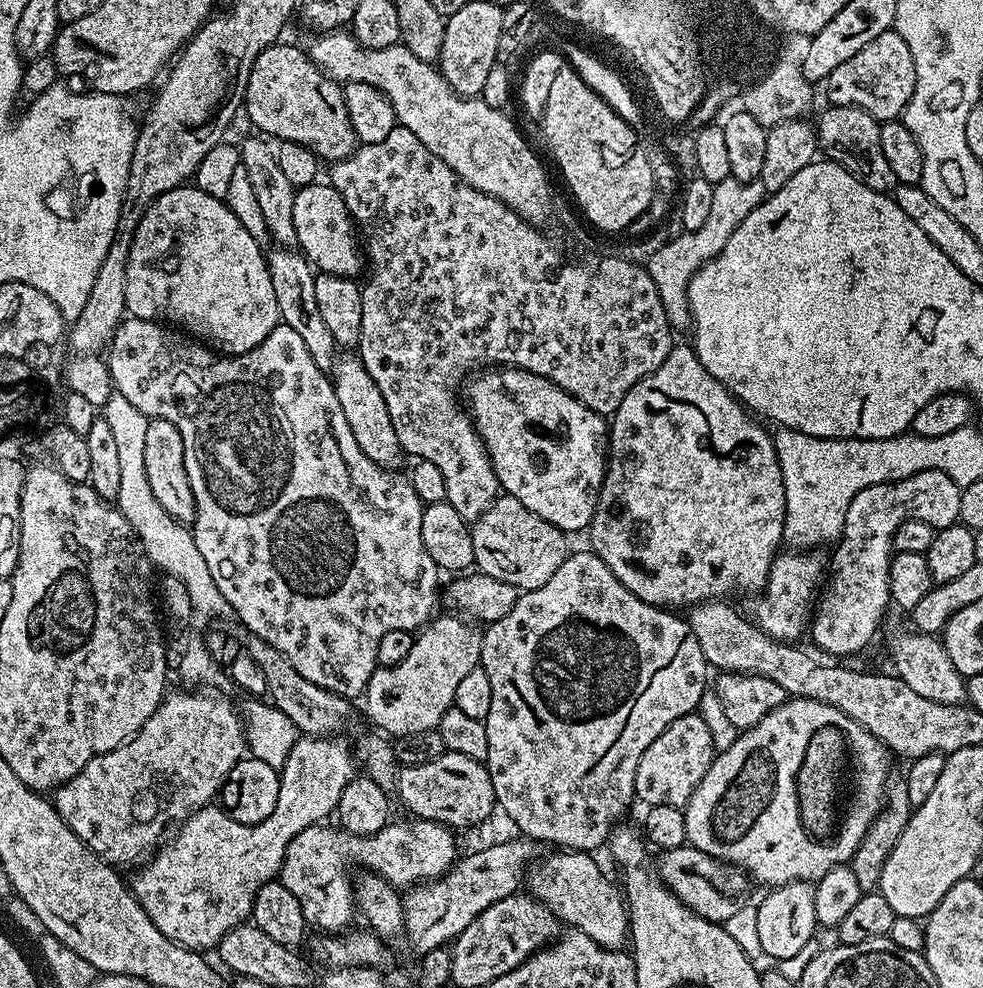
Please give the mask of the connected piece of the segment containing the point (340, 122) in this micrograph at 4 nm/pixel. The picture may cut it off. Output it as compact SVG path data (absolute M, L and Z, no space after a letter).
M284 43L271 44L252 63L243 111L248 111L249 122L257 128L253 129L265 137L298 142L324 162L344 160L356 151L358 141L350 126L343 87L309 59L303 47Z

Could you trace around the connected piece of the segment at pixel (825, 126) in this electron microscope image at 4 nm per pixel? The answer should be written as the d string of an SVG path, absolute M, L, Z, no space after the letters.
M828 106L825 109L820 116L820 121L815 121L814 124L819 151L827 159L842 166L850 174L854 174L854 178L858 178L858 182L862 182L870 190L891 193L897 182L894 178L894 170L890 170L885 156L882 155L881 121L873 118L866 110L854 106L837 108Z

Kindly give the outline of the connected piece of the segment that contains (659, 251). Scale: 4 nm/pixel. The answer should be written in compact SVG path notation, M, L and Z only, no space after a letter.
M727 176L722 182L714 185L714 199L712 199L710 214L698 230L681 231L680 236L665 242L661 248L656 248L646 259L646 267L650 278L654 278L654 286L658 286L658 298L662 298L662 306L666 310L666 318L673 329L688 328L692 323L692 311L688 305L688 287L694 274L708 260L712 260L730 242L730 234L742 226L746 214L757 208L766 198L762 182L751 180L742 182L733 176Z

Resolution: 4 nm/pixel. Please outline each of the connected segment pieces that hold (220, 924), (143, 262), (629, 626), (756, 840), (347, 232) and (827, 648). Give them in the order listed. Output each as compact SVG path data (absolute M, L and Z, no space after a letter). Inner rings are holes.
M301 738L296 742L296 748L290 750L290 758L287 764L283 768L279 769L280 773L280 804L274 806L274 814L270 814L270 818L266 818L262 822L258 822L255 826L249 826L242 822L234 822L228 817L227 812L223 810L217 810L215 807L209 806L200 809L199 812L192 813L191 817L183 821L180 833L176 836L176 841L167 848L167 846L161 847L159 851L153 855L152 859L147 861L139 869L140 872L136 876L136 884L134 883L134 891L136 899L141 901L146 910L146 914L152 916L154 926L158 926L158 930L162 930L162 934L166 934L166 938L176 941L184 948L191 948L193 950L205 950L204 948L215 949L220 939L224 934L231 930L232 927L241 923L242 918L247 917L251 908L254 906L254 898L256 892L267 882L267 880L279 877L280 874L280 862L284 859L286 854L286 846L294 838L294 834L302 834L302 830L306 826L310 826L314 822L327 821L330 814L335 813L336 810L336 798L342 794L344 787L349 784L354 775L354 752L347 744L346 741L340 740L344 738Z
M181 186L162 194L142 214L138 222L138 230L134 230L134 242L130 246L130 258L126 262L126 312L128 316L137 316L143 320L167 322L207 342L217 353L225 356L241 356L254 350L254 346L261 344L266 334L270 334L270 330L274 330L276 325L281 323L278 298L274 298L274 282L270 278L265 249L250 236L246 227L238 222L238 218L227 208L224 200L214 198L195 186Z
M591 550L573 551L554 570L554 578L546 582L546 586L538 586L538 590L530 590L520 594L514 602L513 609L504 618L489 623L482 632L482 654L479 667L486 670L490 677L490 714L483 721L486 726L486 742L488 743L488 759L486 767L499 811L505 812L516 823L517 833L527 839L543 844L556 844L557 849L574 852L595 853L596 847L603 845L611 837L612 829L617 827L624 808L634 804L634 774L638 774L638 761L646 754L646 746L674 722L674 718L682 718L687 712L695 712L700 707L702 694L709 687L710 665L702 654L702 646L698 646L698 638L694 638L694 630L688 625L687 619L675 611L663 606L642 602L598 558Z
M789 698L782 706L770 710L762 722L743 729L730 750L716 753L710 770L706 770L702 782L698 782L694 794L690 794L683 807L686 841L715 860L724 860L744 869L755 883L757 880L760 884L768 884L764 886L769 889L795 880L821 880L826 873L834 870L834 866L848 864L862 838L866 838L884 799L884 788L890 775L888 759L890 753L884 743L854 722L854 718L842 714L842 710L810 698ZM808 752L824 752L820 760L824 784L816 780L808 788L810 795L824 796L820 804L821 816L816 820L817 826L824 832L811 832L800 817L800 788L796 779L808 760ZM835 812L840 815L840 829L828 832Z
M317 182L305 188L297 188L295 193L294 230L297 231L299 251L321 273L355 277L360 260L362 264L362 248L358 243L358 232L352 215L346 210L346 202L342 202L338 190L334 190L331 183Z
M928 470L905 480L897 480L894 484L875 484L854 494L854 502L850 502L850 510L846 511L844 531L835 545L836 553L830 556L830 575L827 577L826 587L815 605L814 615L810 620L810 636L812 632L813 642L822 651L829 652L832 655L829 657L852 656L855 652L862 651L871 642L872 635L879 630L880 623L884 620L884 611L890 608L892 598L888 581L888 563L894 555L892 535L898 530L898 526L902 526L902 522L907 520L921 520L937 530L950 527L954 518L960 515L961 491L960 485L955 484L946 474L938 470Z

